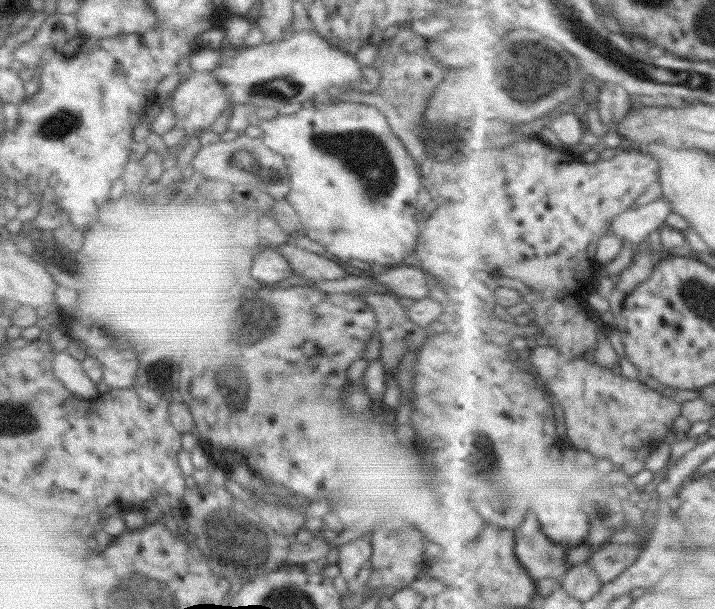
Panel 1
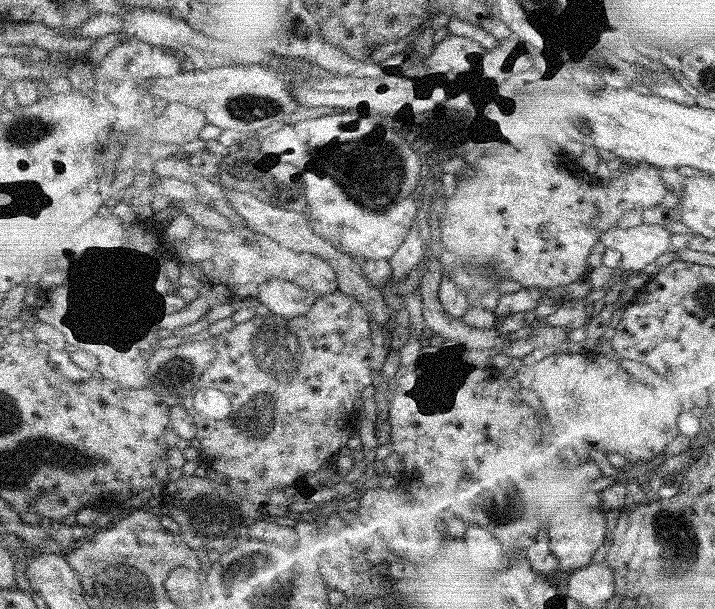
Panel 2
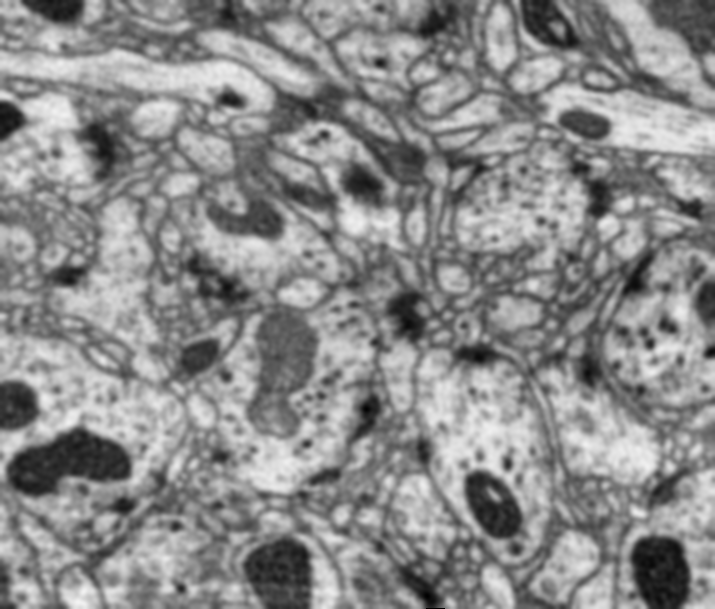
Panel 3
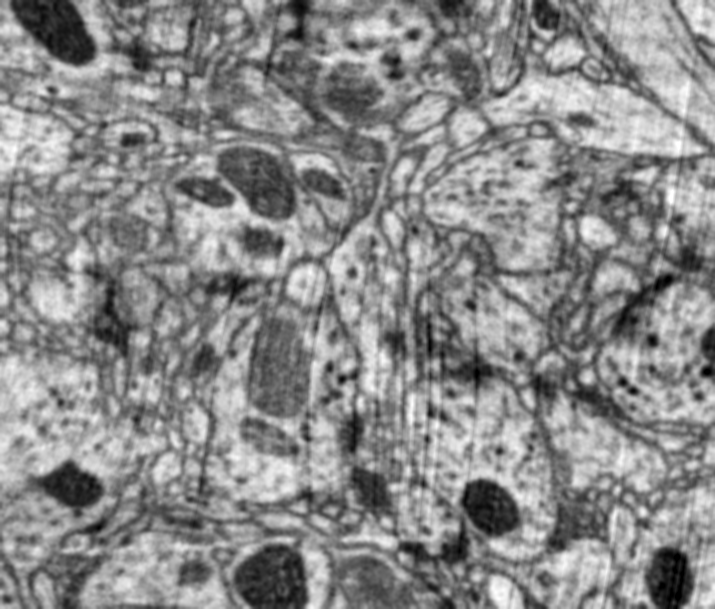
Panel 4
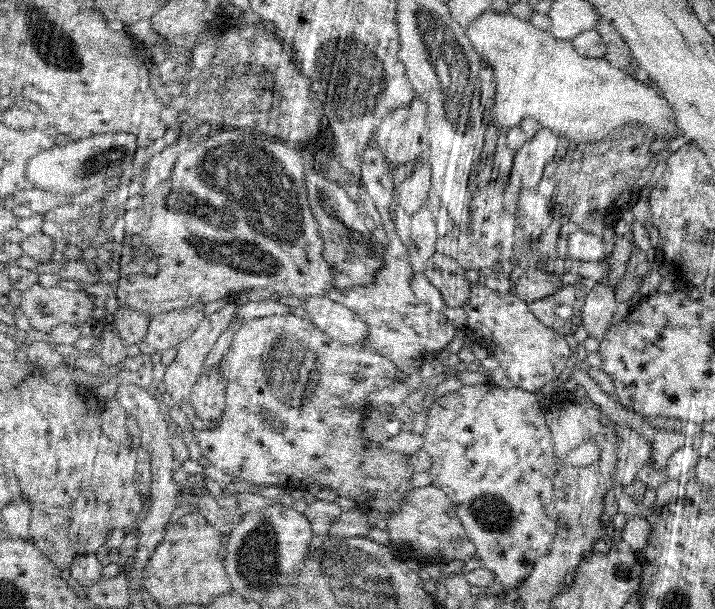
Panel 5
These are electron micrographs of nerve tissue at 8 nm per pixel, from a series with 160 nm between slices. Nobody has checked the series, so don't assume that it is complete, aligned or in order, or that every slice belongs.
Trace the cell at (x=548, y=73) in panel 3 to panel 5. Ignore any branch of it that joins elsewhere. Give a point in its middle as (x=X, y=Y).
(x=570, y=15)

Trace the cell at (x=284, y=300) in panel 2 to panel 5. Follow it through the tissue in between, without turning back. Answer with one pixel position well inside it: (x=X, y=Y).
(x=334, y=317)

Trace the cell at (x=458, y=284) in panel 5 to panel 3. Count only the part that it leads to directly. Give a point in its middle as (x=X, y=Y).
(x=452, y=277)

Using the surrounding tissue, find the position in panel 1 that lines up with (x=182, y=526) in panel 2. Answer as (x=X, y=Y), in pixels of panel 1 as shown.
(x=203, y=548)

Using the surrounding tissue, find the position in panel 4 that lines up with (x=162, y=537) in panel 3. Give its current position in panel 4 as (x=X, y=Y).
(x=137, y=555)

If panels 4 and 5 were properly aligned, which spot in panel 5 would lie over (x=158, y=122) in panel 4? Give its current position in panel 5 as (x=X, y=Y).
(x=153, y=120)

